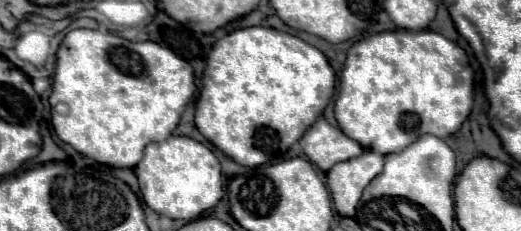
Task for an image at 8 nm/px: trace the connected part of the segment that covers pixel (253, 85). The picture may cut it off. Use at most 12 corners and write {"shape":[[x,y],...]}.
{"shape":[[264,26],[214,44],[194,124],[274,162],[334,94],[326,56]]}

